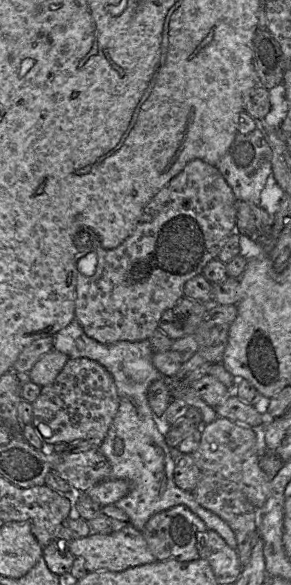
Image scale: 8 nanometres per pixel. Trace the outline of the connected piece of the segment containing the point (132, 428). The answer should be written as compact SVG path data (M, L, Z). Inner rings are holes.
M76 319L52 337L53 349L66 354L70 359L88 358L96 361L114 379L119 409L106 438L99 446L99 451L111 465L109 479L124 479L130 484L129 493L113 504L127 514L130 525L142 532L152 515L177 505L185 505L205 523L207 529L216 531L237 551L237 541L229 525L218 515L199 505L191 492L180 489L174 482L175 463L171 456L171 448L165 441L165 426L154 415L148 403L149 386L162 376L152 363L155 352L149 340L102 344L88 337ZM117 439L123 442L121 454L115 453L114 450Z

